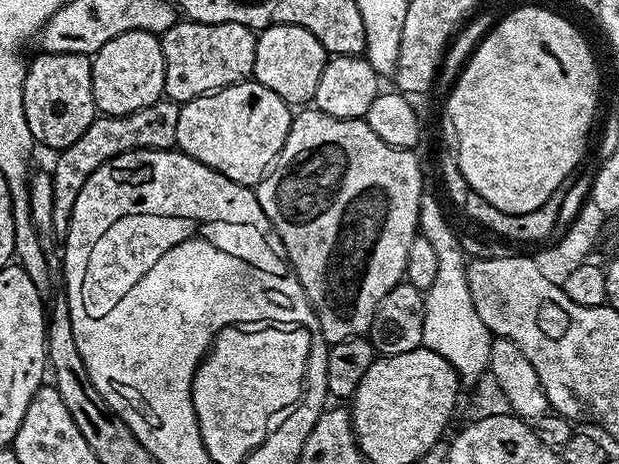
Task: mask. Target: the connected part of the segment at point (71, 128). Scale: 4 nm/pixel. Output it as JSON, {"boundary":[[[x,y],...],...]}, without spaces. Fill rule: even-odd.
{"boundary":[[[40,52],[26,66],[23,74],[25,87],[25,119],[29,123],[29,131],[34,135],[40,146],[48,145],[52,151],[69,147],[80,135],[87,130],[89,123],[97,115],[95,100],[93,99],[93,83],[91,82],[92,58],[85,54],[47,53]]]}

